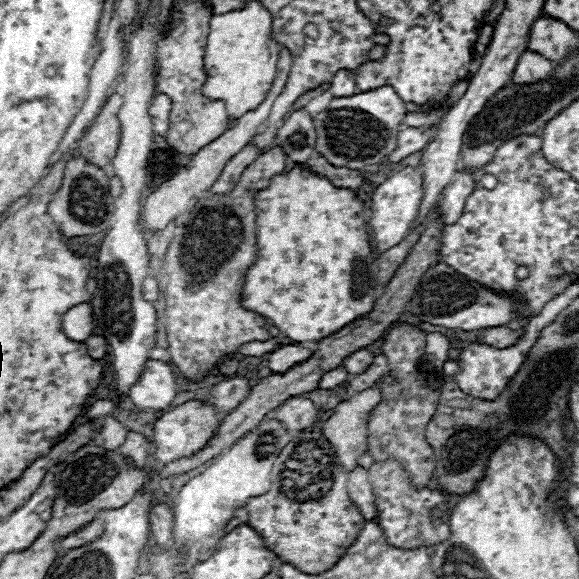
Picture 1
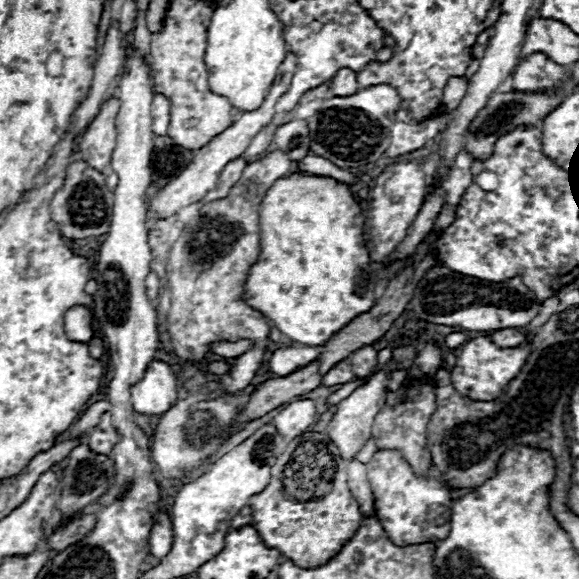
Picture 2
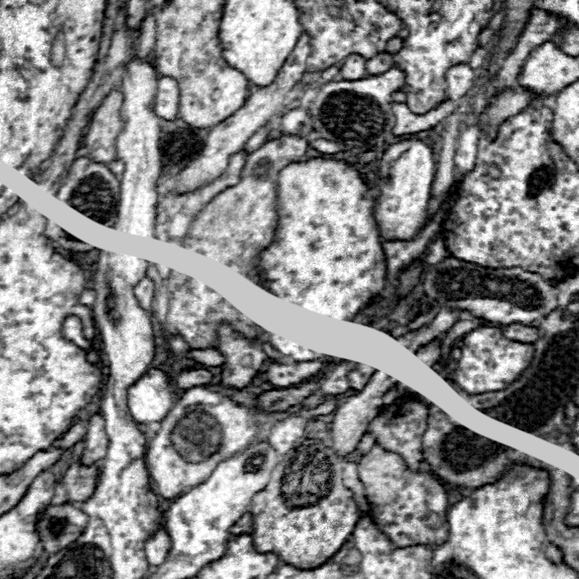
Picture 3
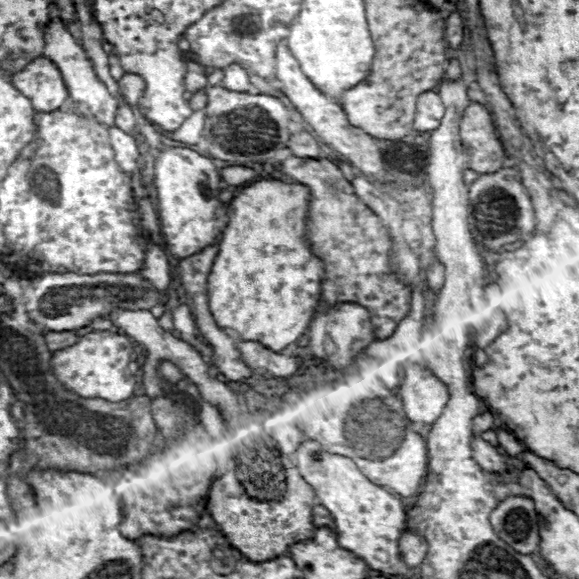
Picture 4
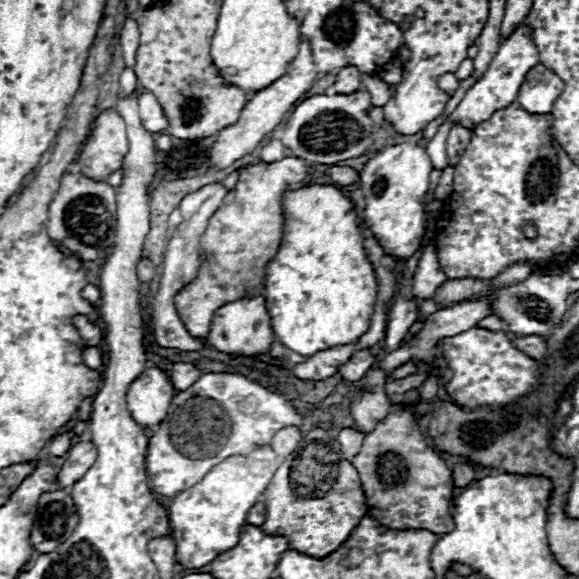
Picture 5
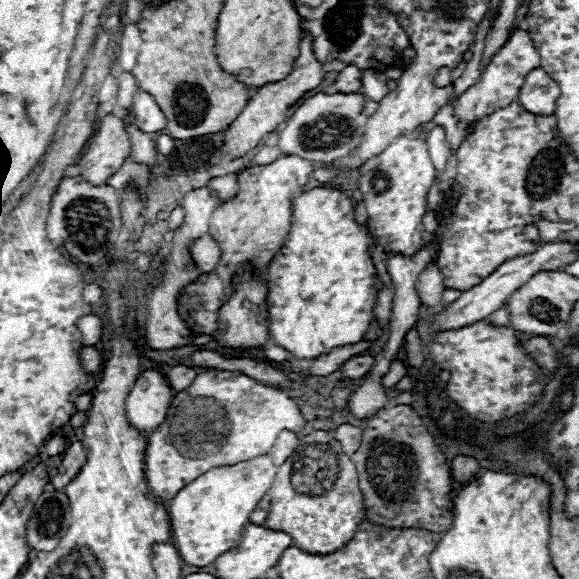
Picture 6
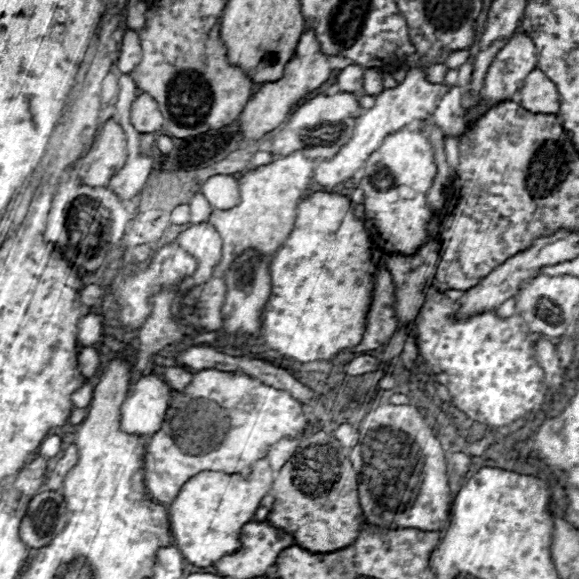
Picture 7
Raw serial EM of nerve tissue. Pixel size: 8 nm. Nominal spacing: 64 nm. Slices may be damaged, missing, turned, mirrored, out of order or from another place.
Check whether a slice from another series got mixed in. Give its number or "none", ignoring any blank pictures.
none

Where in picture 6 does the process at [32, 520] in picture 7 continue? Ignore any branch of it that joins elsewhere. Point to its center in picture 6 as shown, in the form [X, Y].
[51, 518]

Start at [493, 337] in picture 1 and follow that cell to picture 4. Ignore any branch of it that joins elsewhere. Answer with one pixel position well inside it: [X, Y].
[53, 342]

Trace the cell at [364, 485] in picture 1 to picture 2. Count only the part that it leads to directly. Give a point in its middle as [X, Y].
[358, 483]

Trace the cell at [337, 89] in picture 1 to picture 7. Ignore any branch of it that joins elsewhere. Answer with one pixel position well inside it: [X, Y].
[350, 80]

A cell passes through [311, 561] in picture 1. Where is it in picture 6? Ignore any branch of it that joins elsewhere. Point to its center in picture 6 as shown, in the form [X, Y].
[321, 525]

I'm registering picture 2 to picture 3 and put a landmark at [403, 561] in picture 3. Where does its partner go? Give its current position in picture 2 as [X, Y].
[406, 556]

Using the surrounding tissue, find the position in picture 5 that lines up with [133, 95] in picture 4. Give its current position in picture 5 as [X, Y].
[449, 97]

